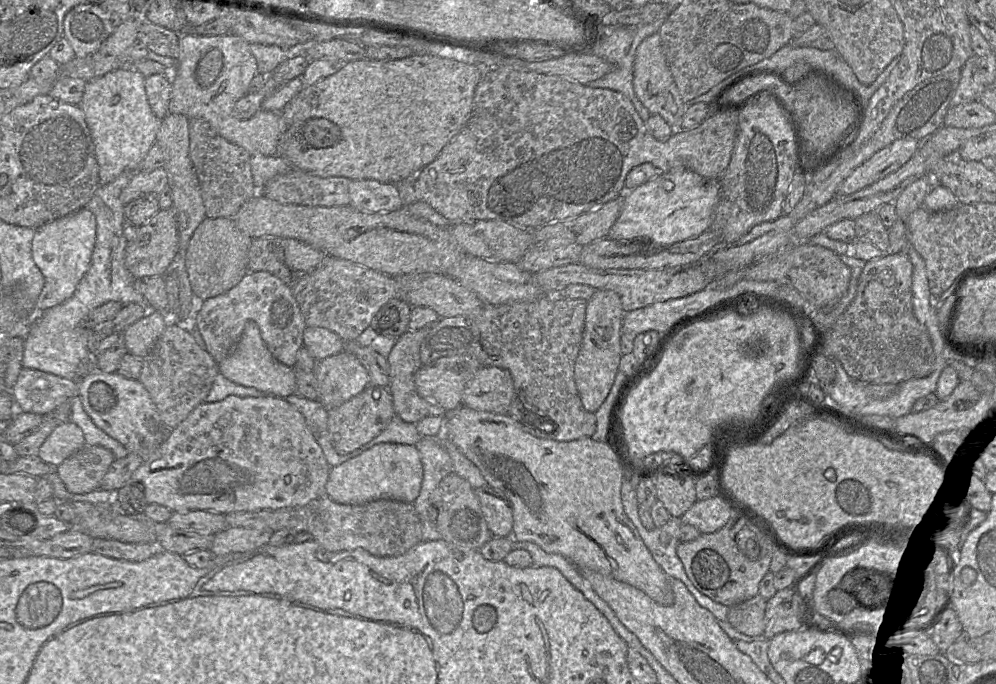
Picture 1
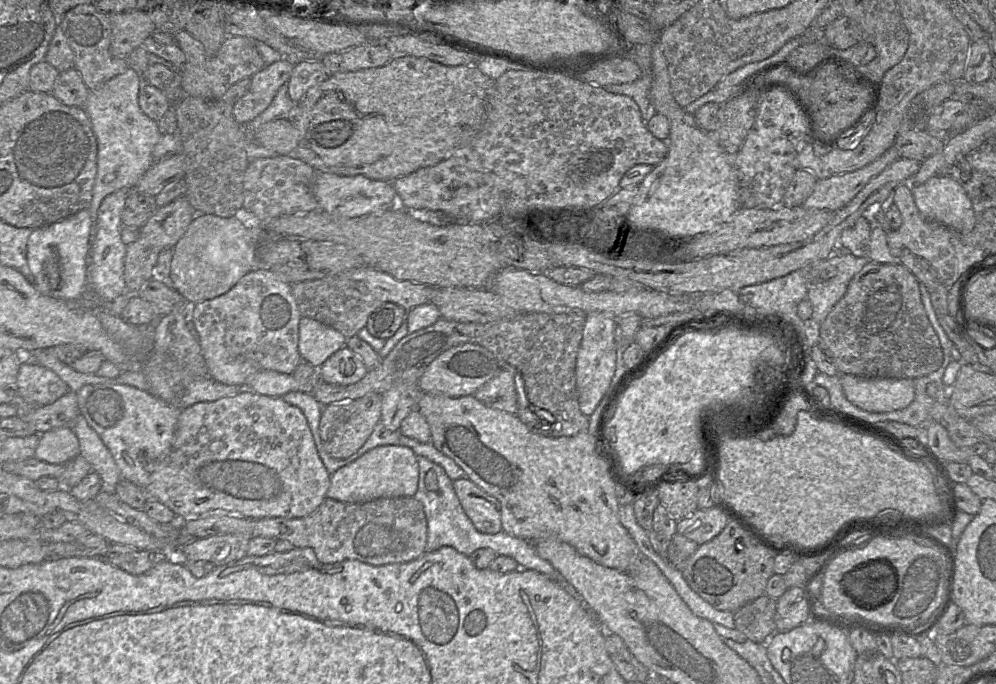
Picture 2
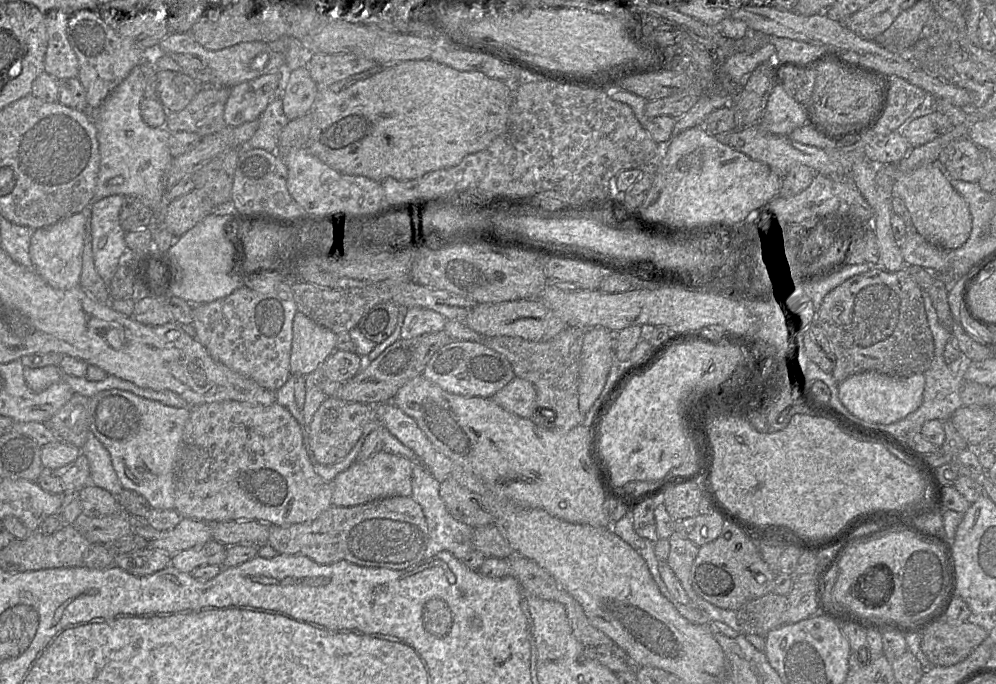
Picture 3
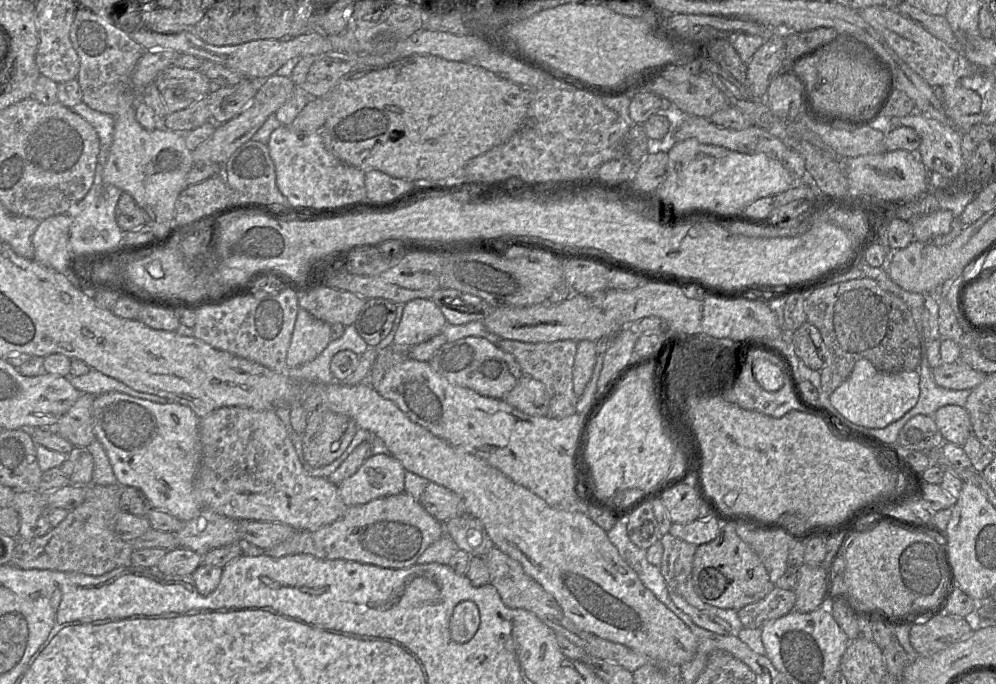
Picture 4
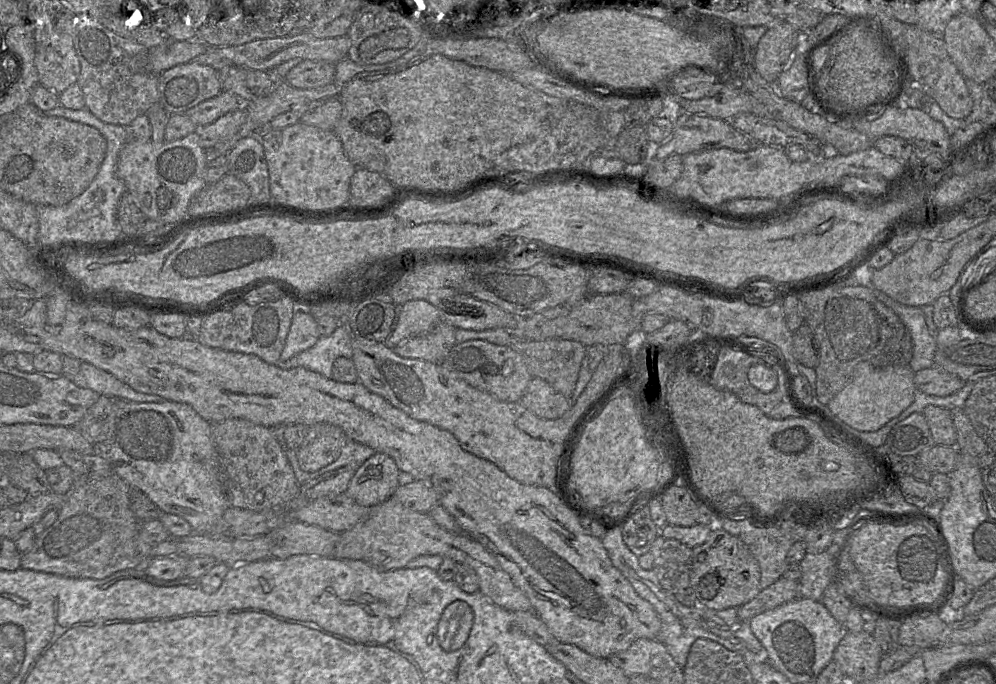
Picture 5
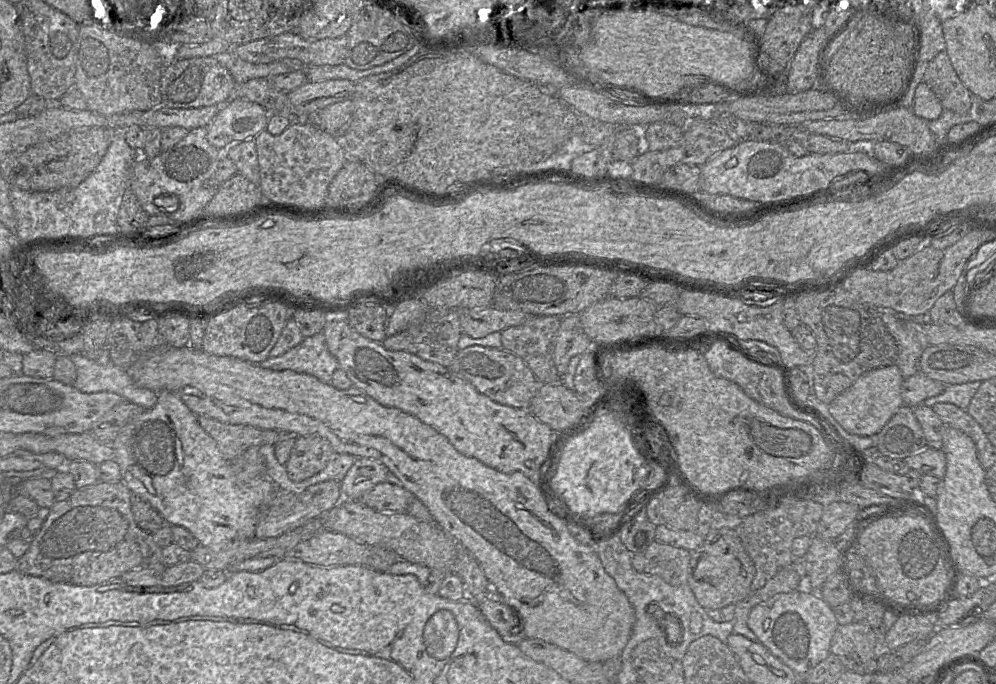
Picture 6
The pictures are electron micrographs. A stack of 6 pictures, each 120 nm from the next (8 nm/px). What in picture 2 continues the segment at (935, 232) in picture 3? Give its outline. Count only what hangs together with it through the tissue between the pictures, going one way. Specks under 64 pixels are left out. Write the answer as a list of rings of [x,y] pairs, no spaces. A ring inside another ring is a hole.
[[[937,176],[919,185],[912,185],[911,193],[921,215],[930,221],[941,223],[961,234],[967,234],[976,224],[976,214],[963,187],[950,176]]]

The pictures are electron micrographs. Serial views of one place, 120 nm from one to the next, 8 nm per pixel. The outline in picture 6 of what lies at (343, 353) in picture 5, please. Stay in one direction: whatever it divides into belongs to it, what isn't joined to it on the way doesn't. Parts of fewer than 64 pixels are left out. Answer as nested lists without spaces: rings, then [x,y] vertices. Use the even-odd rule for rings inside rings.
[[[322,331],[304,338],[300,344],[282,355],[267,358],[260,365],[271,370],[310,374],[323,382],[330,382],[333,372],[339,368],[336,358],[327,348]]]

